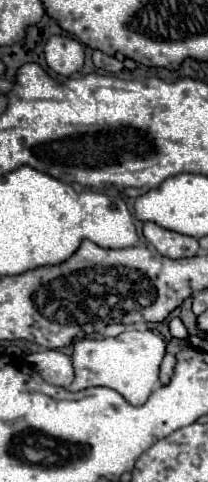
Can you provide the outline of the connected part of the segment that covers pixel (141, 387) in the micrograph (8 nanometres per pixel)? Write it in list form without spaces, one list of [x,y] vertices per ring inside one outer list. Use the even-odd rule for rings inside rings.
[[[127,330],[115,338],[83,338],[73,344],[73,368],[75,380],[67,388],[79,392],[91,386],[105,386],[119,392],[129,404],[141,406],[159,382],[159,366],[165,356],[165,340],[151,330]]]

